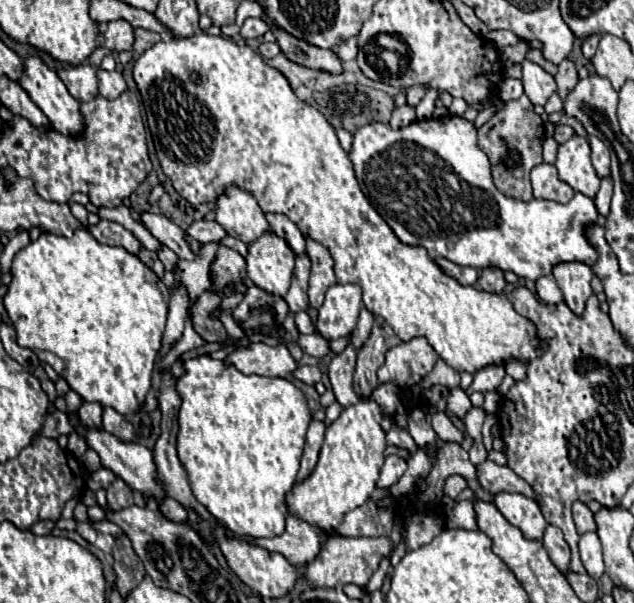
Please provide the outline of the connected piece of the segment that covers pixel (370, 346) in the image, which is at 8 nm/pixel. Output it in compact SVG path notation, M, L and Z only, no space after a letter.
M377 316L371 336L359 348L357 368L353 374L353 386L361 398L369 398L373 390L381 386L377 380L377 370L385 362L385 352L397 344L401 344L401 340L395 336L391 326L381 316Z

